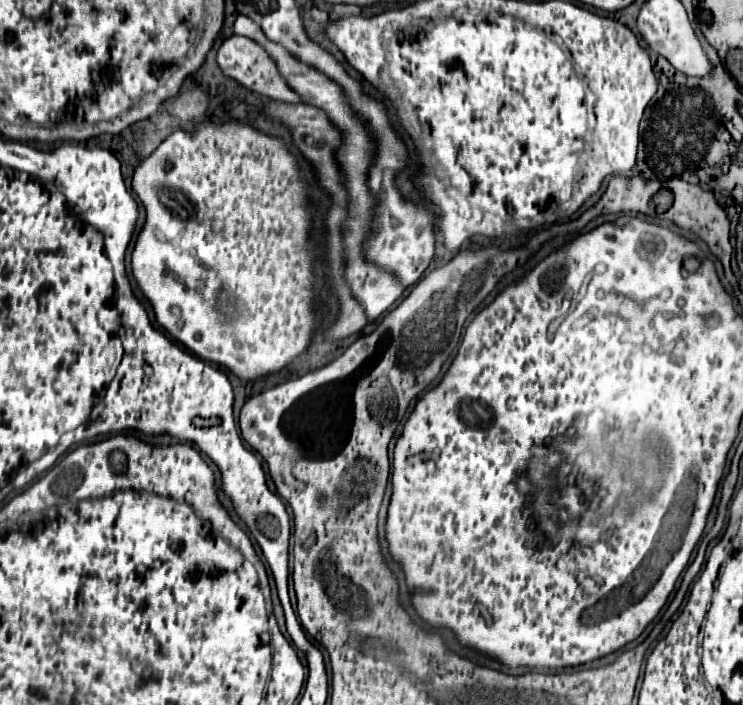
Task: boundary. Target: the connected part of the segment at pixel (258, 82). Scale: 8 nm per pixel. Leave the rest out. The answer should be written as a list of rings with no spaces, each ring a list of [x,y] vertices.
[[[231,36],[227,38],[217,54],[217,62],[223,70],[225,76],[241,82],[245,88],[255,90],[263,96],[269,96],[273,100],[283,100],[283,102],[293,102],[293,104],[301,104],[301,96],[289,88],[289,84],[285,82],[285,78],[281,78],[277,64],[273,62],[273,58],[263,50],[263,46],[259,46],[257,42],[253,42],[251,38],[245,36]]]

